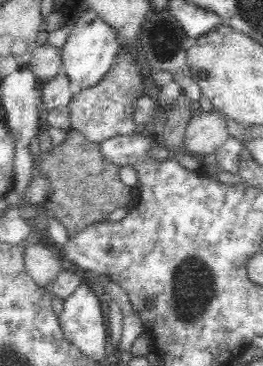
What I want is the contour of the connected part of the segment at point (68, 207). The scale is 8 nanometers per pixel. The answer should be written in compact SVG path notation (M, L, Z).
M70 129L60 145L52 147L50 153L40 155L36 165L50 185L48 199L44 201L42 209L50 221L58 219L66 227L70 239L82 233L82 229L86 229L88 225L106 221L116 209L126 209L132 201L132 187L120 181L120 167L110 163L102 155L102 147L98 143L86 141L80 131Z

